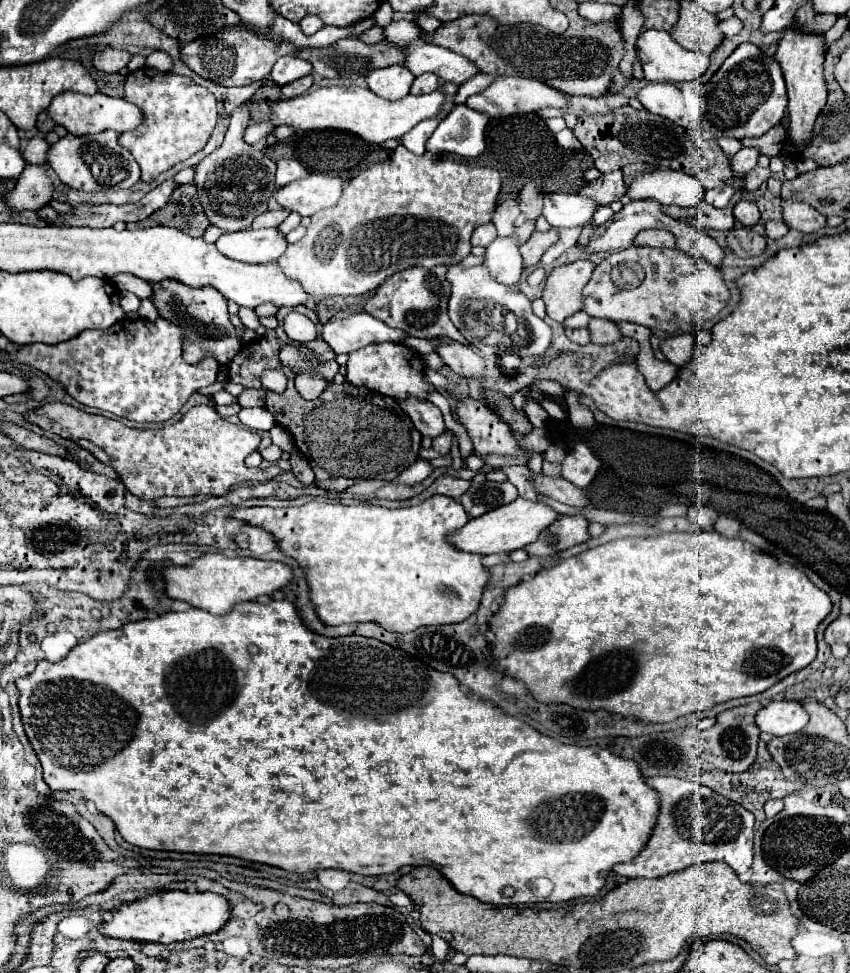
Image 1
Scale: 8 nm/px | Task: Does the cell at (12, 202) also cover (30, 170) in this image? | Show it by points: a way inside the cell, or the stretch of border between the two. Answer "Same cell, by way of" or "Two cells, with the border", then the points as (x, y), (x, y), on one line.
Same cell, by way of (24, 186)

